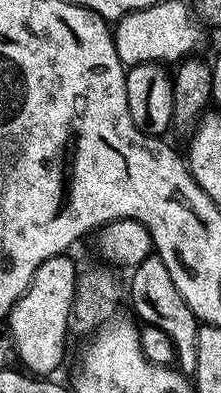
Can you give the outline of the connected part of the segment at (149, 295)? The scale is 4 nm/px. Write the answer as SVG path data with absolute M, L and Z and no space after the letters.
M157 255L145 258L140 265L134 266L132 273L135 273L131 277L131 305L136 313L134 316L144 326L152 325L165 331L175 348L178 368L184 374L194 374L197 367L197 335L201 322L193 315L189 303L181 299L181 291L177 291L177 286L173 283L173 275L169 275L165 263Z

